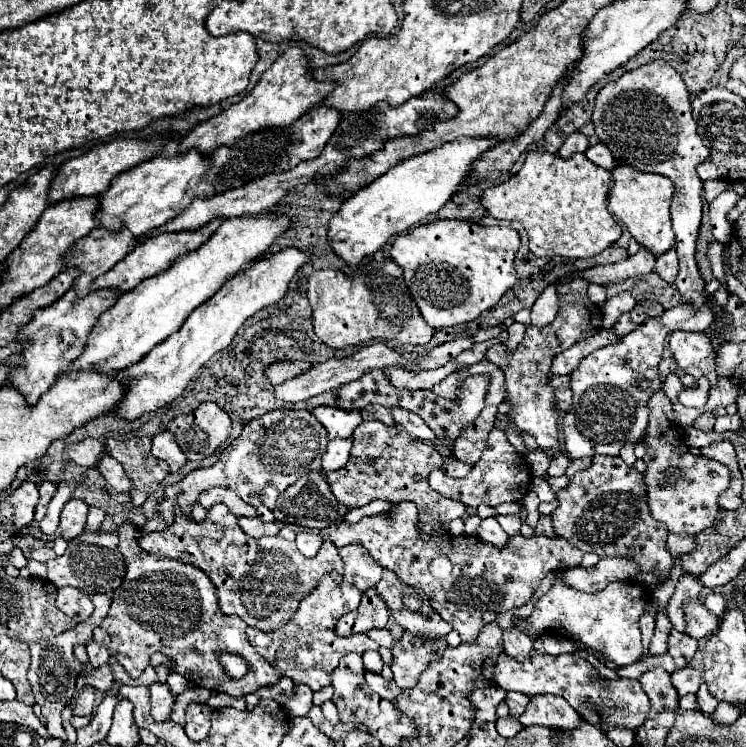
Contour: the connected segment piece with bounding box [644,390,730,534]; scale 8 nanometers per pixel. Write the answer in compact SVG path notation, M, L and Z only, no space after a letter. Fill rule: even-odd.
M658 390L648 400L650 418L648 418L648 452L644 462L648 466L644 480L648 486L648 504L652 516L668 526L676 534L700 534L704 528L712 526L716 520L718 494L722 494L730 482L730 470L712 462L704 456L694 456L688 452L686 434L674 418L672 404L664 390Z

